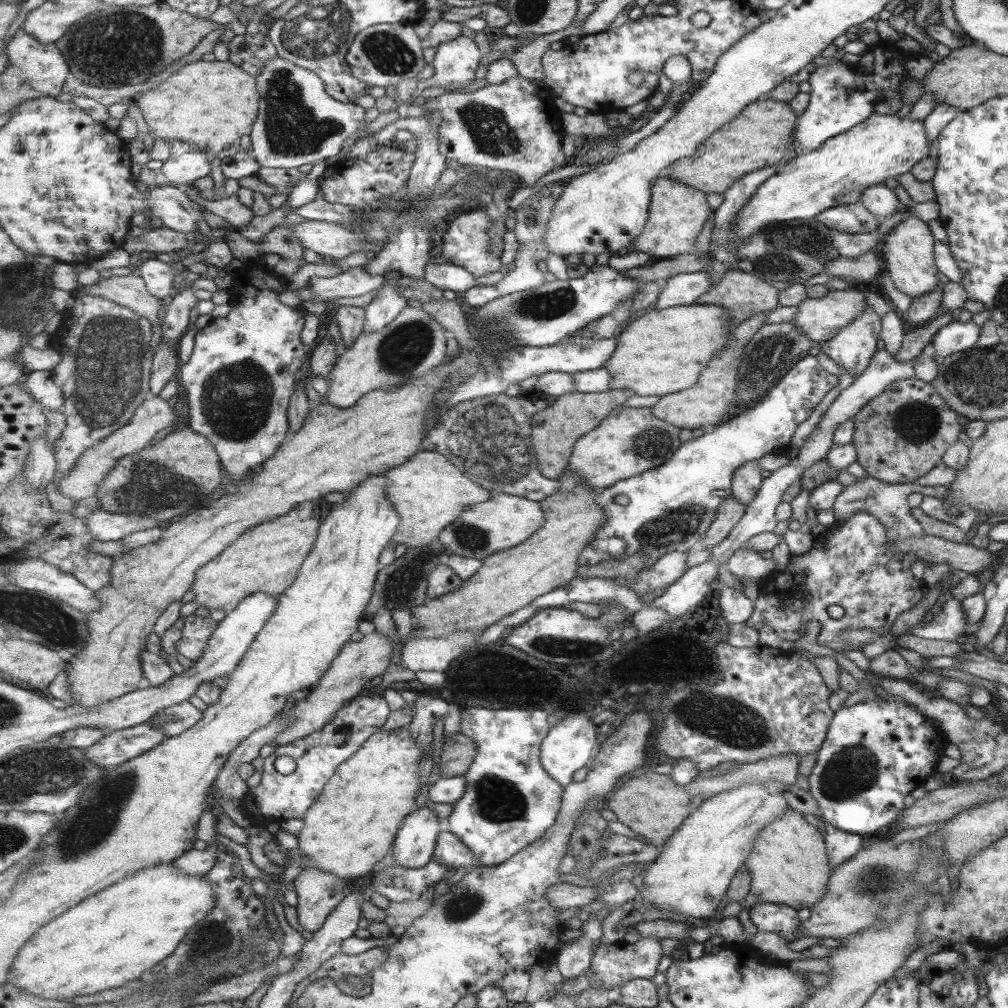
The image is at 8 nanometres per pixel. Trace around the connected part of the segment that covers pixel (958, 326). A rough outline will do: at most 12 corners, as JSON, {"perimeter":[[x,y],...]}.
{"perimeter":[[956,319],[932,338],[928,352],[944,357],[976,346],[980,326]]}

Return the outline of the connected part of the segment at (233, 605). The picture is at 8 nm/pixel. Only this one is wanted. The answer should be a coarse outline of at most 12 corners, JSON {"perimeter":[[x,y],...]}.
{"perimeter":[[332,504],[248,528],[201,568],[193,598],[233,612],[297,580]]}

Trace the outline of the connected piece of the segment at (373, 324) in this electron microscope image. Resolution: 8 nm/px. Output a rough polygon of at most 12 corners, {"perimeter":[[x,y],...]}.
{"perimeter":[[399,273],[388,275],[365,307],[365,332],[393,323],[408,300],[397,288]]}

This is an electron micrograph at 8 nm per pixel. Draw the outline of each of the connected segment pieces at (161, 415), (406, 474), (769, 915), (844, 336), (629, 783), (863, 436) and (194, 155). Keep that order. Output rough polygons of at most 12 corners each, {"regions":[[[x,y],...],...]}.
{"regions":[[[149,397],[57,484],[81,499],[154,434],[177,427],[172,400]],[[439,452],[385,475],[394,546],[422,547],[494,491]],[[777,903],[749,909],[760,932],[796,938],[796,909]],[[865,306],[856,320],[819,344],[854,376],[880,347],[880,318]],[[646,770],[605,800],[662,848],[696,809],[671,774]],[[896,380],[854,416],[856,462],[922,480],[962,430],[930,383]],[[196,151],[164,162],[170,185],[185,187],[213,170],[211,158]]]}

